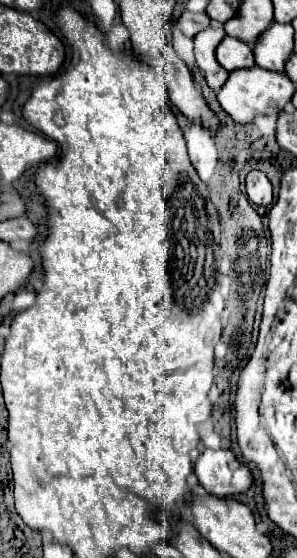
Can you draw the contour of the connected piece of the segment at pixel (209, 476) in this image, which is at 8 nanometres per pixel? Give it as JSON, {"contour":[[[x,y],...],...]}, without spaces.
{"contour":[[[204,449],[194,461],[194,475],[200,485],[216,497],[234,497],[248,491],[252,473],[246,463],[240,463],[230,449]]]}

